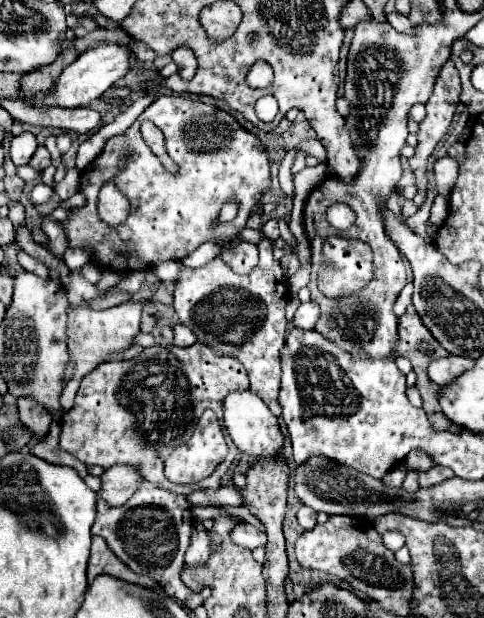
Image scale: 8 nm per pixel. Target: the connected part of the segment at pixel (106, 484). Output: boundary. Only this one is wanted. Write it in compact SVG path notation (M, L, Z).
M118 464L104 470L100 480L102 480L102 488L98 492L98 498L102 498L110 506L122 506L126 498L130 498L138 488L142 476L138 474L136 468Z

